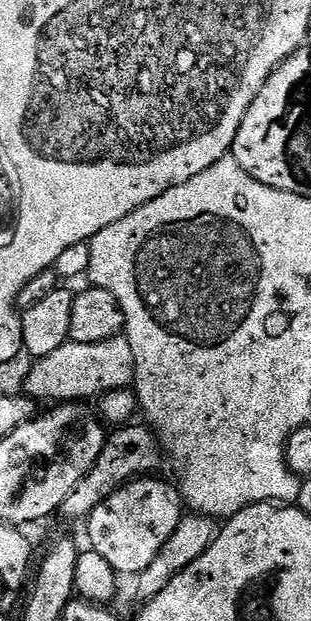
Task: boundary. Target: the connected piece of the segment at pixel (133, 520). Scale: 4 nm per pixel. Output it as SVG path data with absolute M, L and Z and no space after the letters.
M138 478L123 485L107 502L103 502L87 518L89 544L94 553L102 556L113 567L114 573L121 572L129 578L151 566L155 554L163 548L163 542L175 534L183 515L183 504L176 487L165 488L157 478Z

